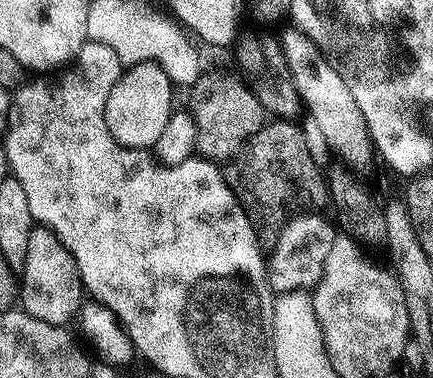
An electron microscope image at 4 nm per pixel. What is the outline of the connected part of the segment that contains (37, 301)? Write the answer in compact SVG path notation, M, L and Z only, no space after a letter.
M35 227L31 231L31 239L27 239L27 263L19 271L19 305L24 312L35 319L52 325L68 326L69 320L76 318L83 304L83 286L77 270L75 259L67 251L64 243L50 229Z

